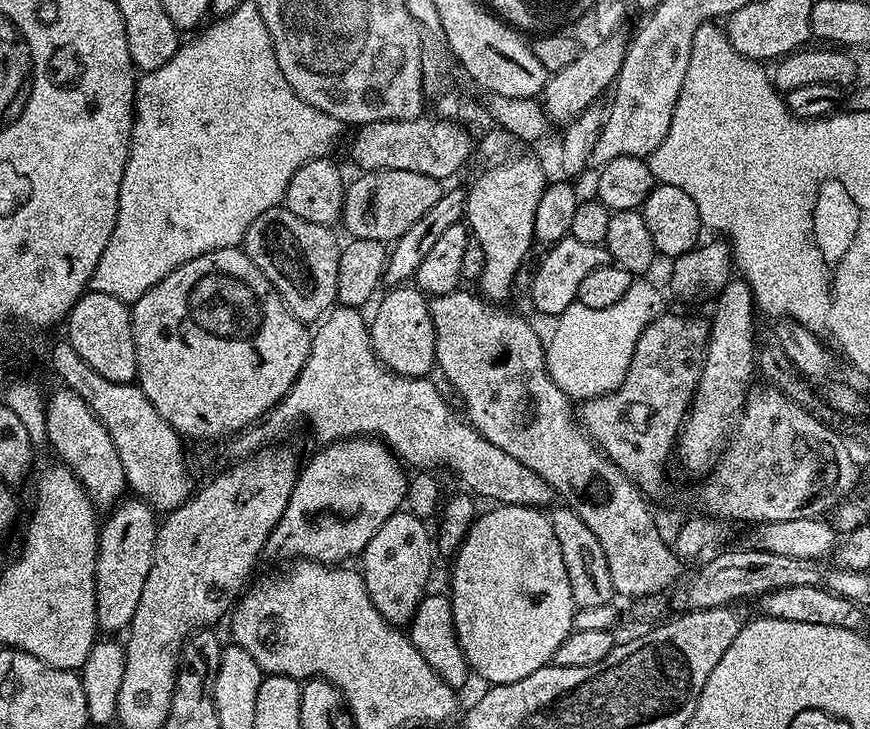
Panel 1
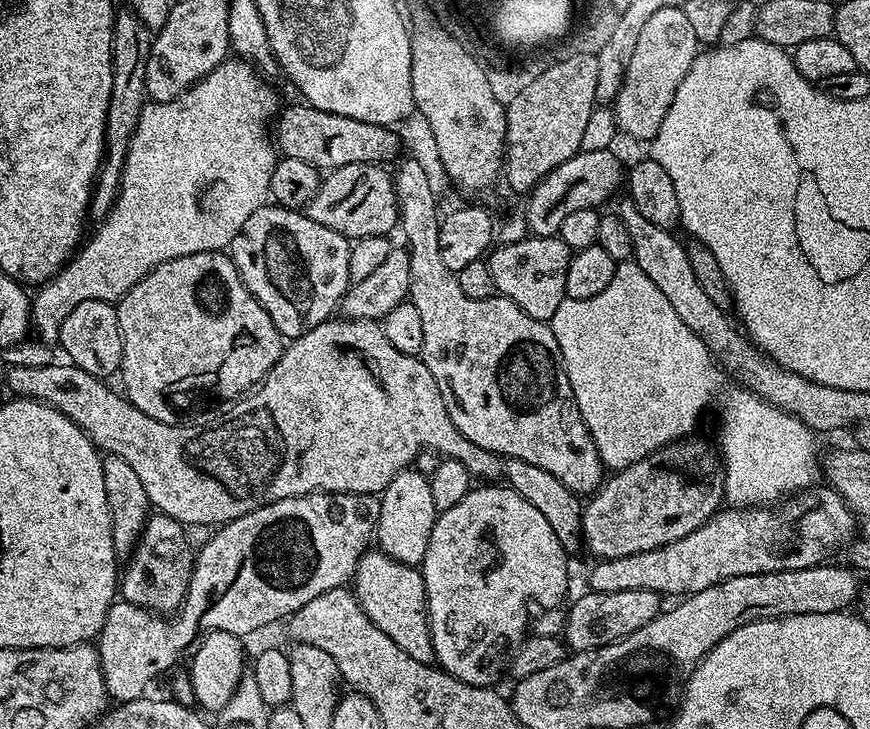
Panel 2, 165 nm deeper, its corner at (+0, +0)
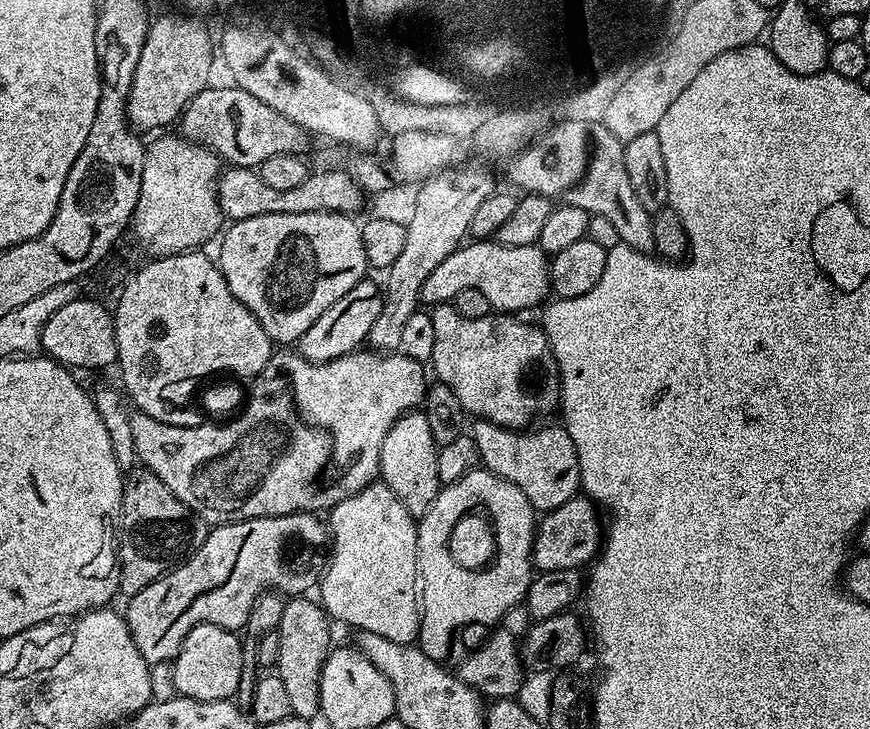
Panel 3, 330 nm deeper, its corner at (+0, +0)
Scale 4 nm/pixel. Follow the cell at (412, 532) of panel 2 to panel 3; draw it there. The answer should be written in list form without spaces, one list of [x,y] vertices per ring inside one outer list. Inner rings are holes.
[[[413,410],[405,416],[400,416],[394,426],[382,440],[380,451],[379,479],[406,506],[406,510],[413,518],[419,518],[430,510],[434,498],[441,490],[441,482],[438,478],[438,458],[434,434],[430,434],[430,422],[423,411]]]

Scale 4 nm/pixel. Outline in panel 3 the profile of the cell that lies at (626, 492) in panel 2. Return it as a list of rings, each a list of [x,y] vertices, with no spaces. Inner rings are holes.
[[[583,494],[572,496],[552,512],[543,513],[536,526],[532,543],[532,562],[540,572],[550,570],[577,570],[591,565],[602,547],[602,520],[596,517],[598,508]]]

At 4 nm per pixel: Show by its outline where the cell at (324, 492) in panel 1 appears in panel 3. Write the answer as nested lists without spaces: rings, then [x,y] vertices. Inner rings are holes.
[[[295,512],[285,516],[263,516],[253,520],[239,520],[233,524],[215,525],[209,531],[206,542],[202,542],[198,551],[184,563],[175,565],[157,580],[150,582],[150,586],[138,590],[138,594],[127,597],[128,629],[142,658],[152,666],[163,660],[175,660],[186,634],[190,634],[190,630],[199,624],[243,629],[261,592],[275,590],[288,598],[311,593],[311,588],[313,591],[319,585],[330,555],[330,528],[320,519],[319,515],[310,512]]]

